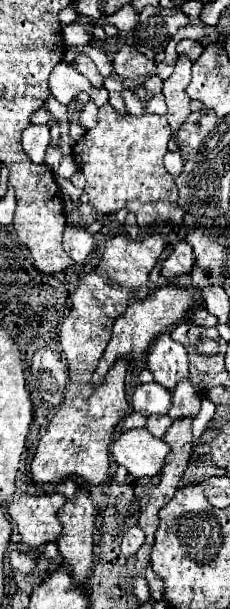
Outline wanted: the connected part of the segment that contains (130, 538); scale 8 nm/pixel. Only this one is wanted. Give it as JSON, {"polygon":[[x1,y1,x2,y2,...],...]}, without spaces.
{"polygon":[[134,526,134,528,130,528,126,534,124,534,124,538,122,538,122,554,126,556,126,558,130,558,130,556,134,556,136,552,138,552,138,548,144,544,144,532,138,528,138,526]]}

